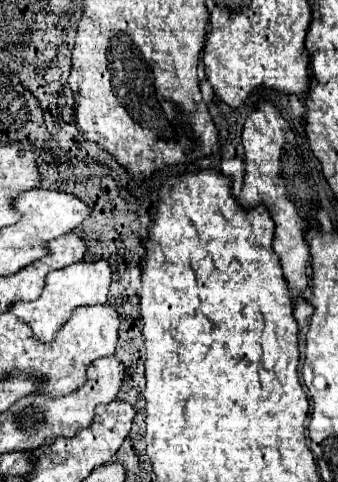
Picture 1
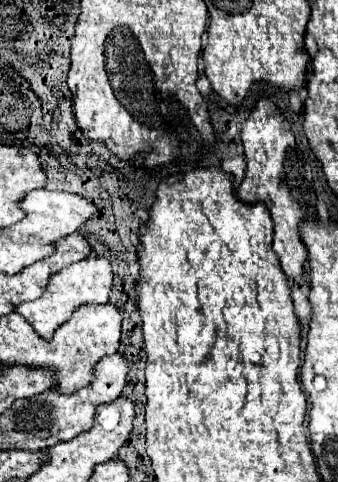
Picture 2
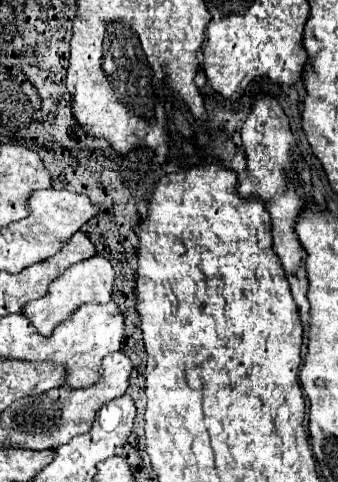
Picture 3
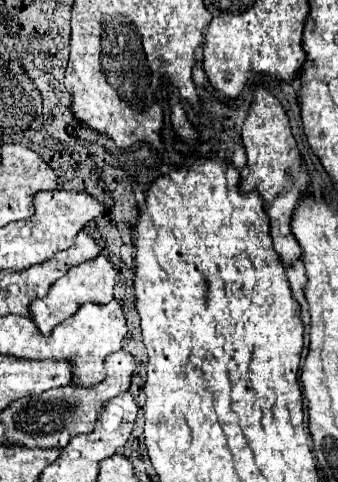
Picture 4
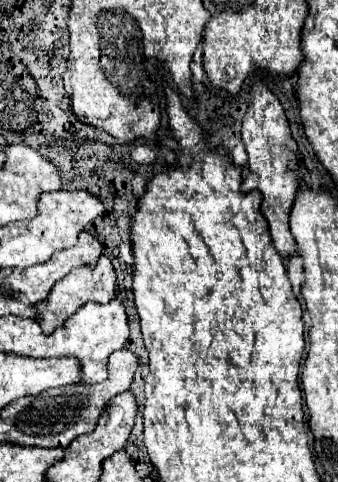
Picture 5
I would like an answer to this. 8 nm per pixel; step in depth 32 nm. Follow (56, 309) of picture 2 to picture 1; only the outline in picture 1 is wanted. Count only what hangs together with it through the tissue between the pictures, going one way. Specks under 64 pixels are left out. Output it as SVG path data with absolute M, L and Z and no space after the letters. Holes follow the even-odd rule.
M82 260L82 262L70 264L68 268L50 272L44 292L38 300L14 304L10 310L16 316L20 316L24 322L28 322L36 338L40 338L42 342L52 342L56 336L56 330L70 318L74 308L82 304L104 304L108 300L110 282L112 282L112 270L106 260Z

